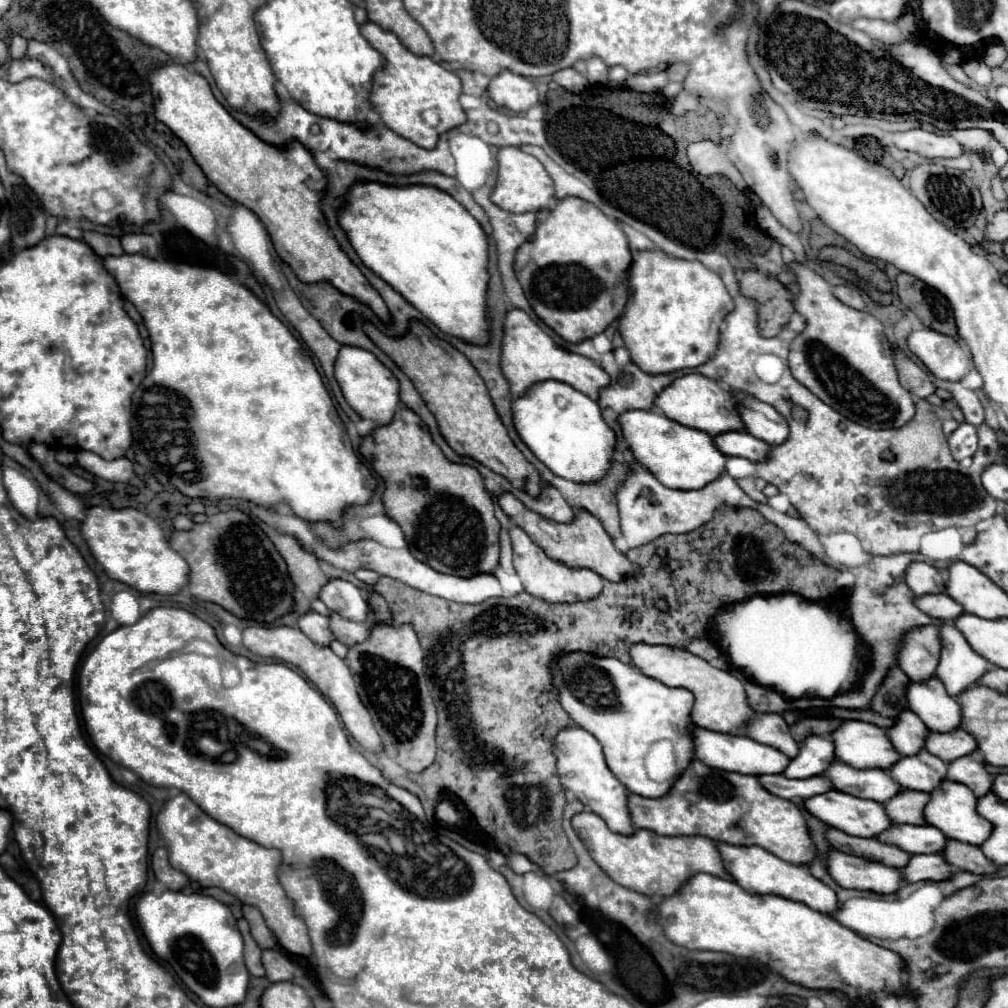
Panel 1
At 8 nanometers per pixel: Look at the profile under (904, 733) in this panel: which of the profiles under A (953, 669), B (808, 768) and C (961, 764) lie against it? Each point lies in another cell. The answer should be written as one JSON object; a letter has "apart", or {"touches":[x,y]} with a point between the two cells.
{"A":"apart","B":"apart","C":"apart"}

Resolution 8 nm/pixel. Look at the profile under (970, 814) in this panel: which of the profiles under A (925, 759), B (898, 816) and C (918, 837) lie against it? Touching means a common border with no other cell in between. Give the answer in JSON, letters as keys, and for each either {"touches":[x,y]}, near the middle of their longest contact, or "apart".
{"A":{"touches":[937,786]},"B":{"touches":[924,809]},"C":{"touches":[939,830]}}

